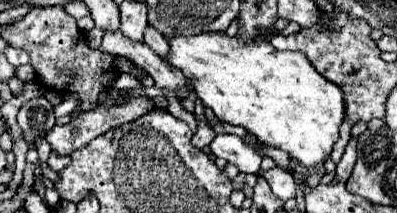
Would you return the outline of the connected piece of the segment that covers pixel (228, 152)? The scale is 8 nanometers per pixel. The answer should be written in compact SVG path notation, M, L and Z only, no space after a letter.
M216 135L208 147L216 157L238 165L242 173L258 173L260 169L262 157L236 135Z

